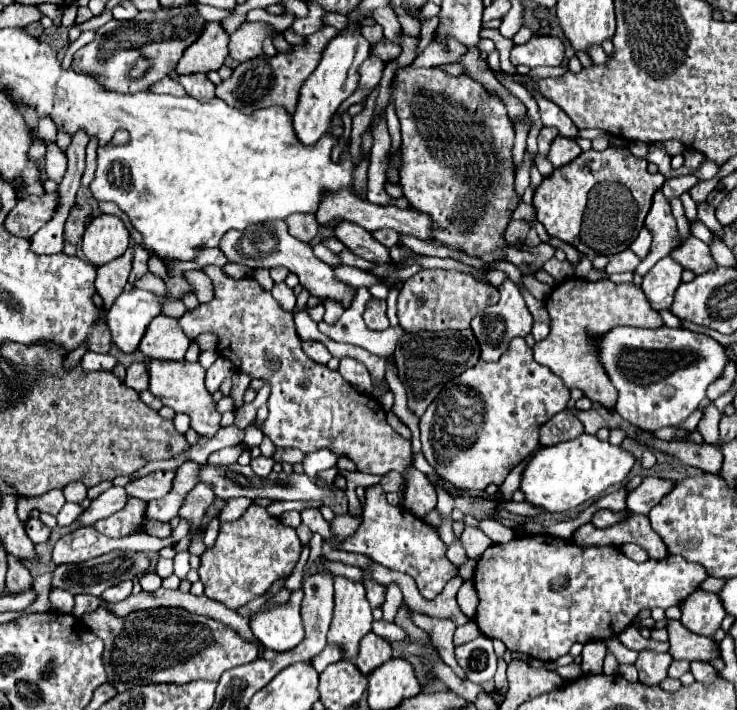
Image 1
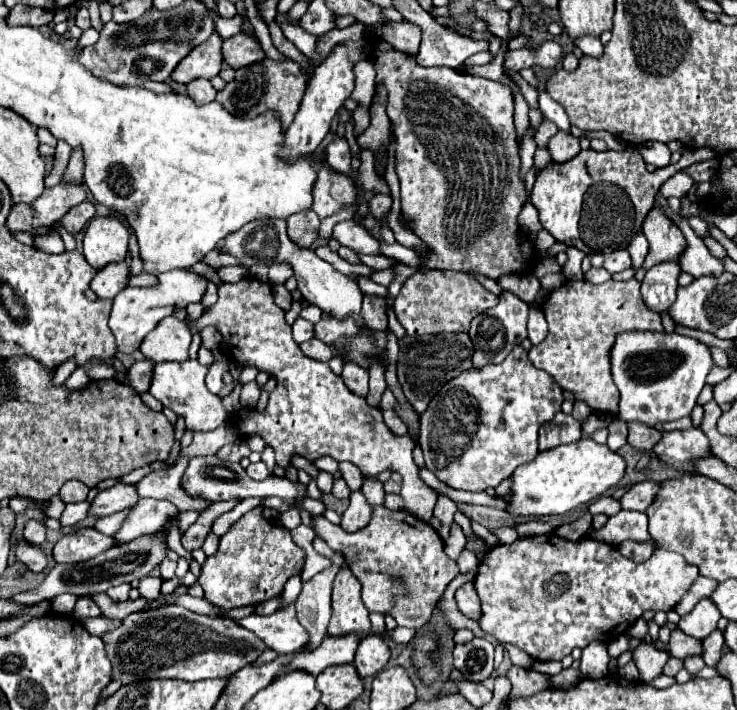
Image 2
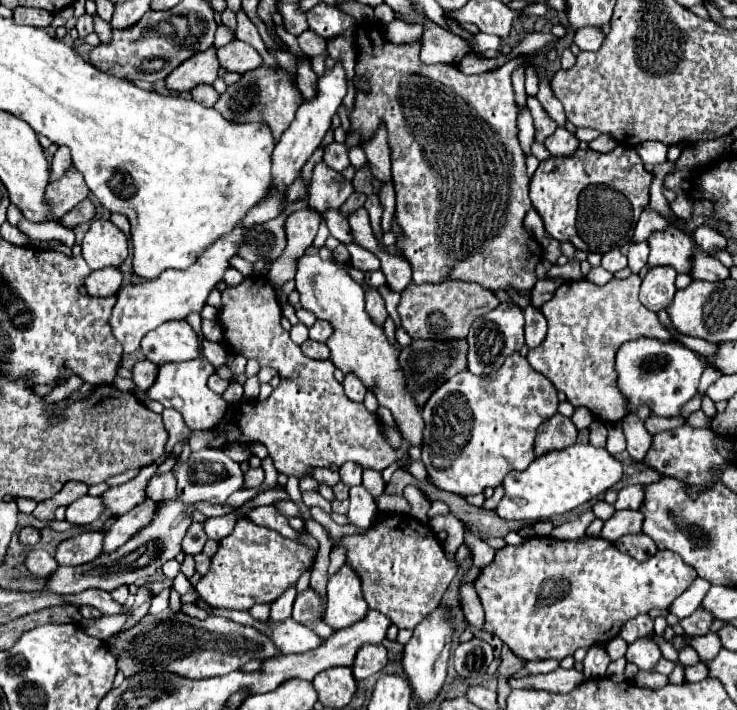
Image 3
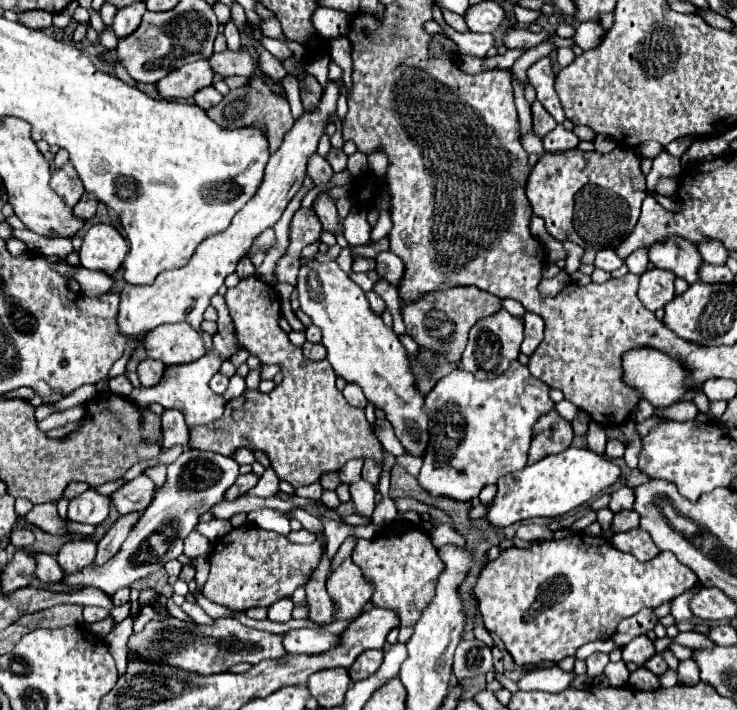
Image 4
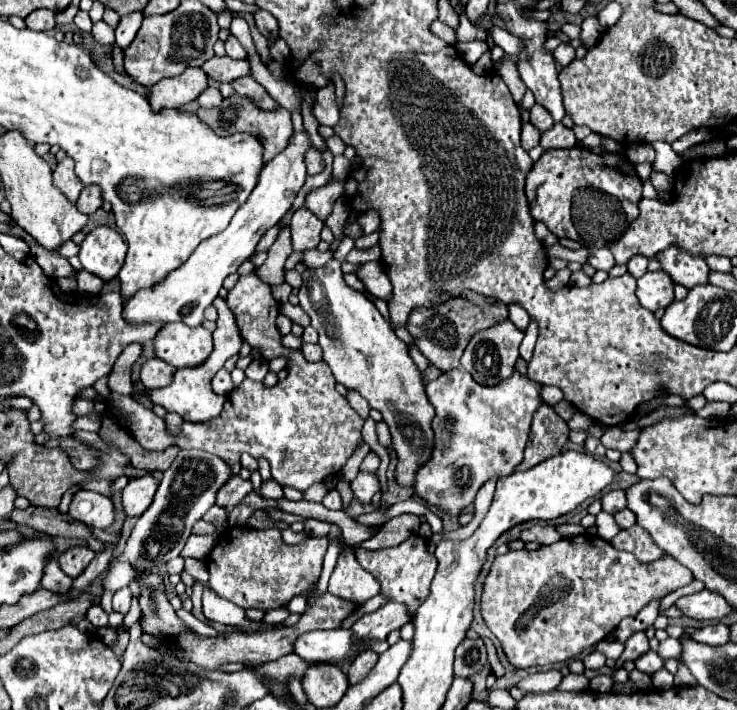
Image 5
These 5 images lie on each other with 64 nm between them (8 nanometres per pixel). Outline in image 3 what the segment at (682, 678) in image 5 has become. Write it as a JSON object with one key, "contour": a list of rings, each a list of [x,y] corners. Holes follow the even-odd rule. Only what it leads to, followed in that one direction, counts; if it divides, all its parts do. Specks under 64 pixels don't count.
{"contour":[[[702,662],[685,667],[685,680],[688,682],[699,682],[708,677],[708,668],[702,667]]]}

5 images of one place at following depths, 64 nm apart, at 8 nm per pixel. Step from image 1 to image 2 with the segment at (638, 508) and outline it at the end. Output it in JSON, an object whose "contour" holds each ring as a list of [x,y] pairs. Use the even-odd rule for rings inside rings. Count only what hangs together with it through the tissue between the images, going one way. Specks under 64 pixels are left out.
{"contour":[[[652,480],[646,482],[638,482],[634,484],[622,498],[620,498],[620,506],[624,510],[640,510],[644,512],[648,508],[648,504],[652,502],[652,496],[656,494],[658,484]]]}

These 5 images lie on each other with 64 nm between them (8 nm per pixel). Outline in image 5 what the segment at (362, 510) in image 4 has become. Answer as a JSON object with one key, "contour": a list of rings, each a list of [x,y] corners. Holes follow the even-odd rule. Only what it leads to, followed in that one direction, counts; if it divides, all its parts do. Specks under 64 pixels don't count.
{"contour":[[[358,472],[358,476],[350,482],[354,496],[368,504],[376,492],[380,492],[380,480],[376,472]]]}

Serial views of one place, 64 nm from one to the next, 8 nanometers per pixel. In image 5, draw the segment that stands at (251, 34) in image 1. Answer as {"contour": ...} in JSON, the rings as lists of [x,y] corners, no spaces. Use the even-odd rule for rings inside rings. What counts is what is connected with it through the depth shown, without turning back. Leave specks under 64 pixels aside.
{"contour":[[[228,56],[224,58],[210,58],[208,62],[202,64],[202,70],[206,72],[206,76],[218,84],[222,82],[232,82],[236,78],[242,78],[246,74],[250,74],[250,66],[246,60],[232,60]]]}

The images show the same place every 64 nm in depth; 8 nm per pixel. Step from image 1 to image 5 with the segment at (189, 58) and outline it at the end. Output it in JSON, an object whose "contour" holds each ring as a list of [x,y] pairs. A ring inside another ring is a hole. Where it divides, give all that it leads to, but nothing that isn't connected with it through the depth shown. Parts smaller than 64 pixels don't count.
{"contour":[[[188,68],[188,72],[182,72],[172,80],[160,80],[160,84],[154,84],[150,88],[148,102],[152,112],[174,110],[196,100],[206,88],[208,76],[204,76],[200,68]]]}

